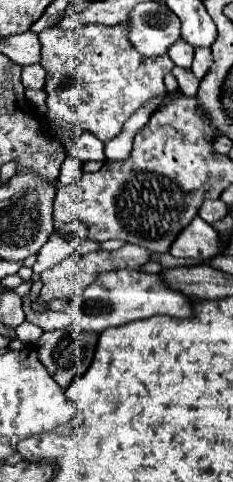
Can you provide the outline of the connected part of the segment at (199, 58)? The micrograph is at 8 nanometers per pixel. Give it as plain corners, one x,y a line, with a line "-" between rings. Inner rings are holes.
194,48
194,62
192,62
192,72
196,74
196,78
204,78
206,72
212,66
212,54
206,48

